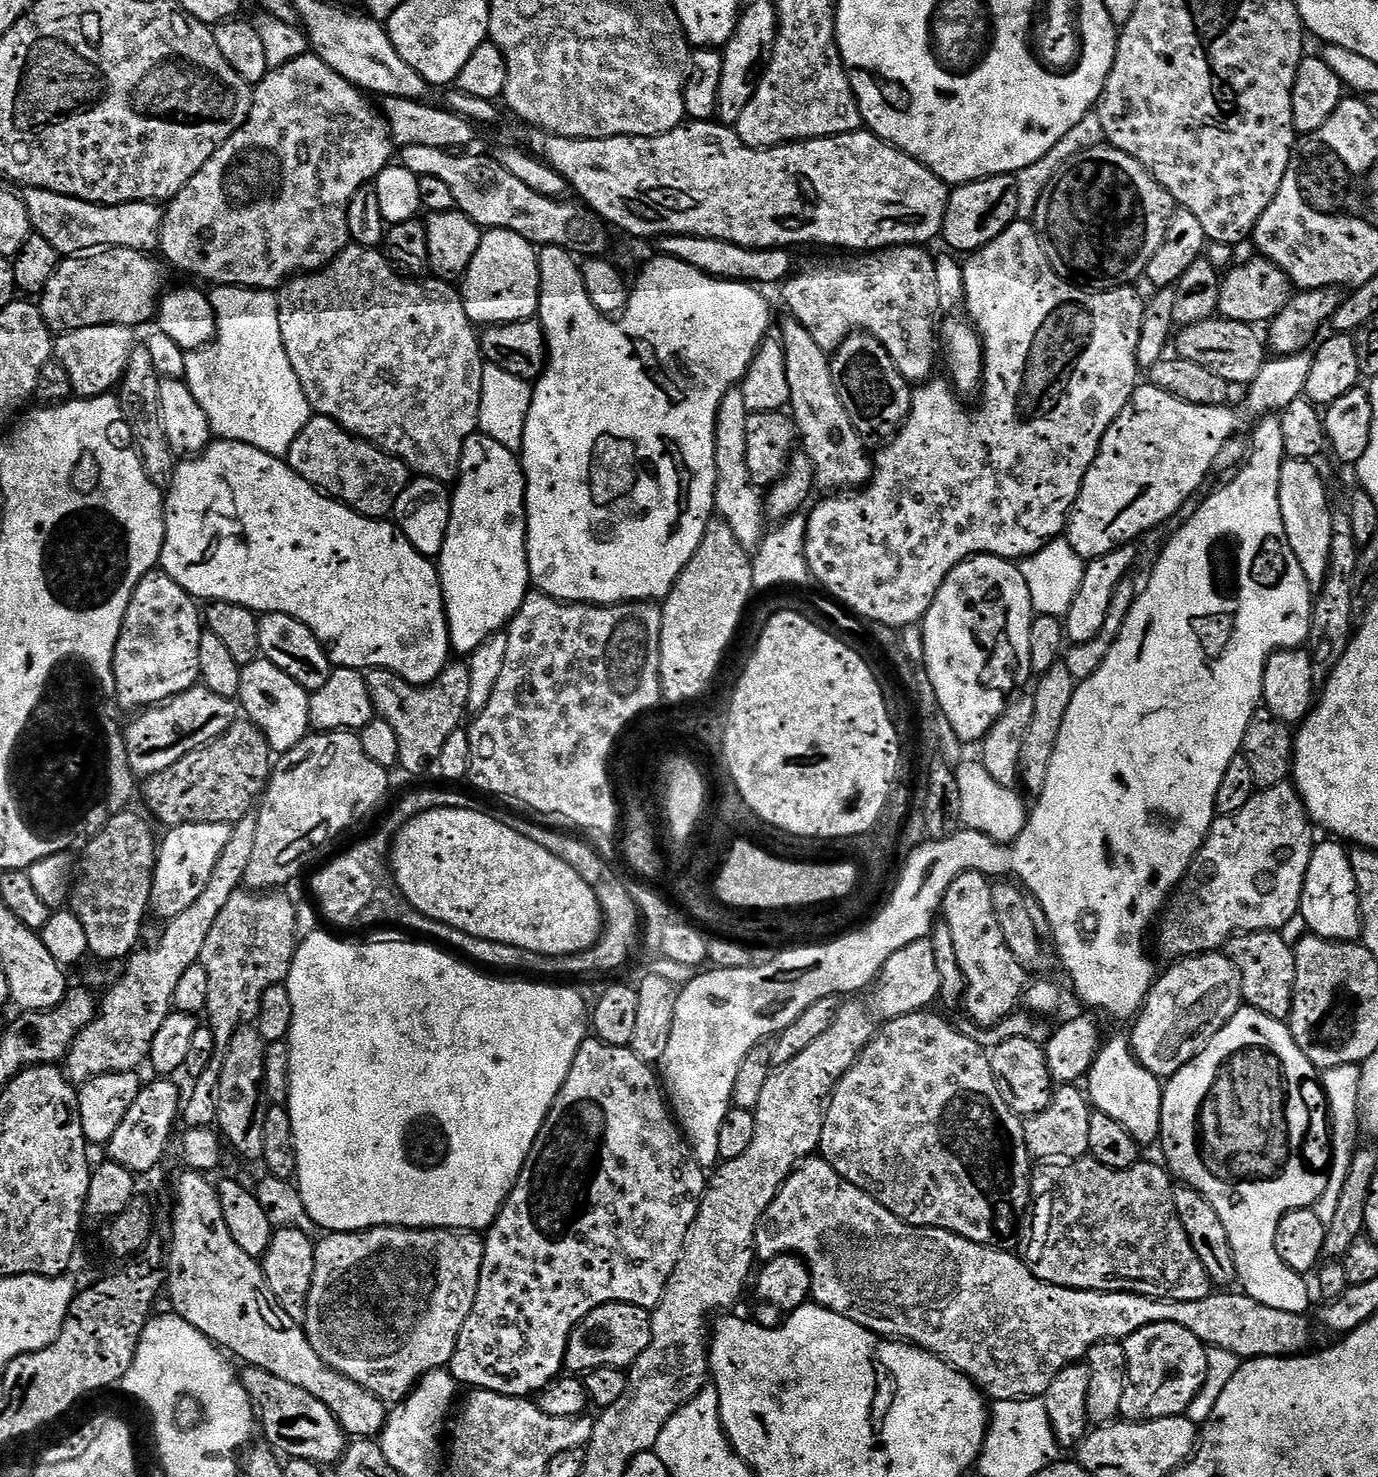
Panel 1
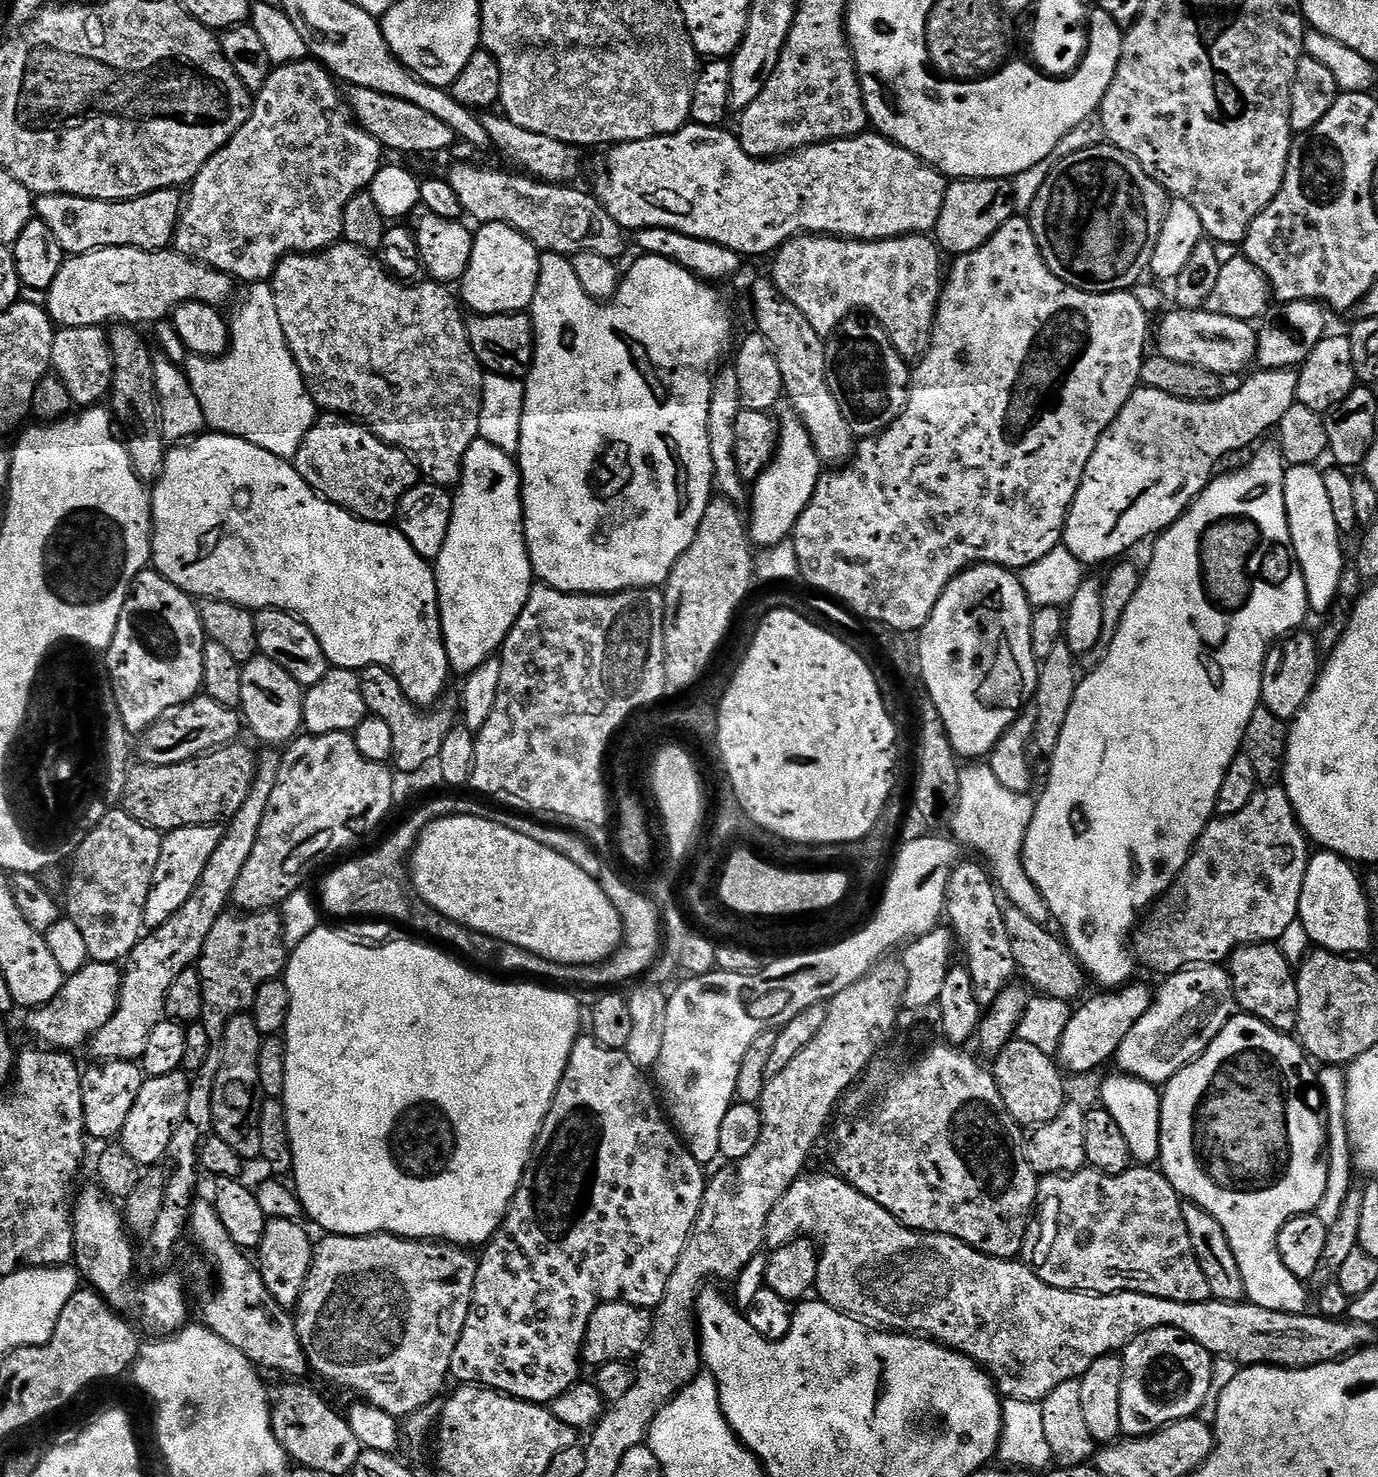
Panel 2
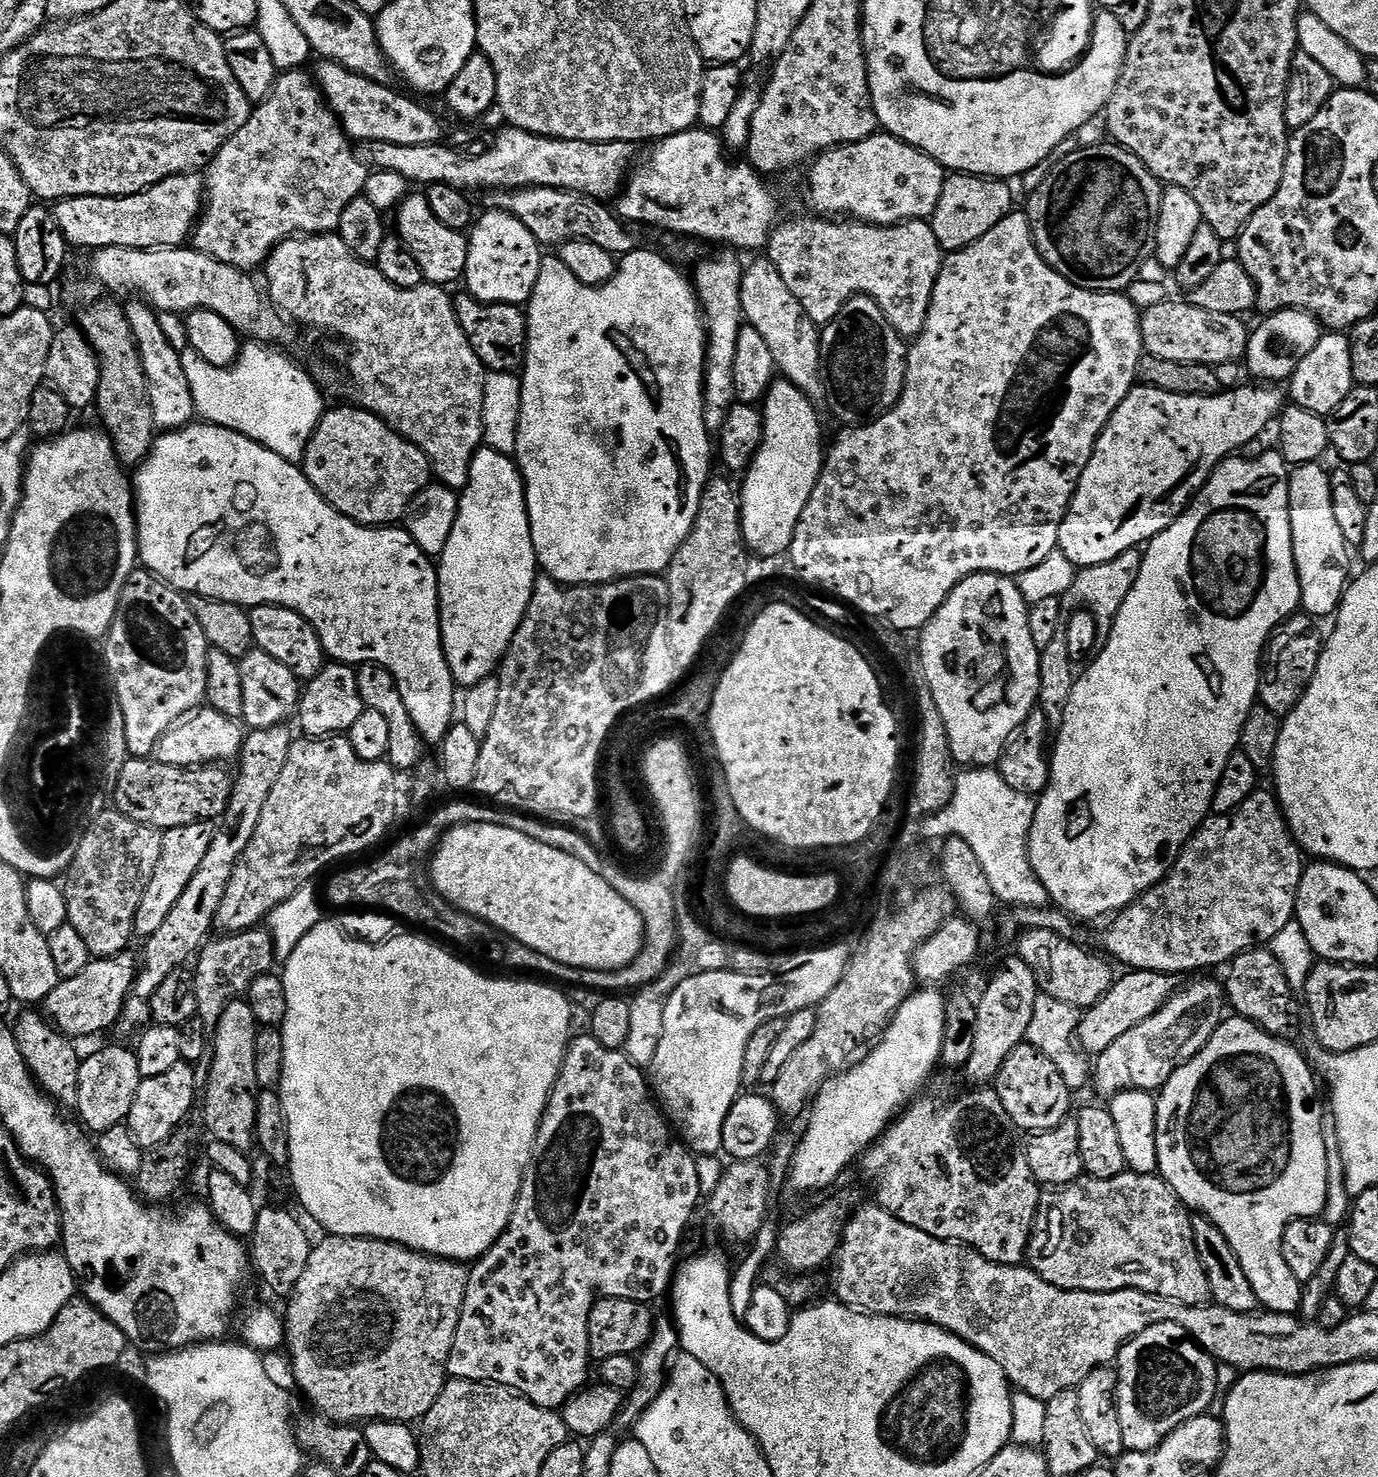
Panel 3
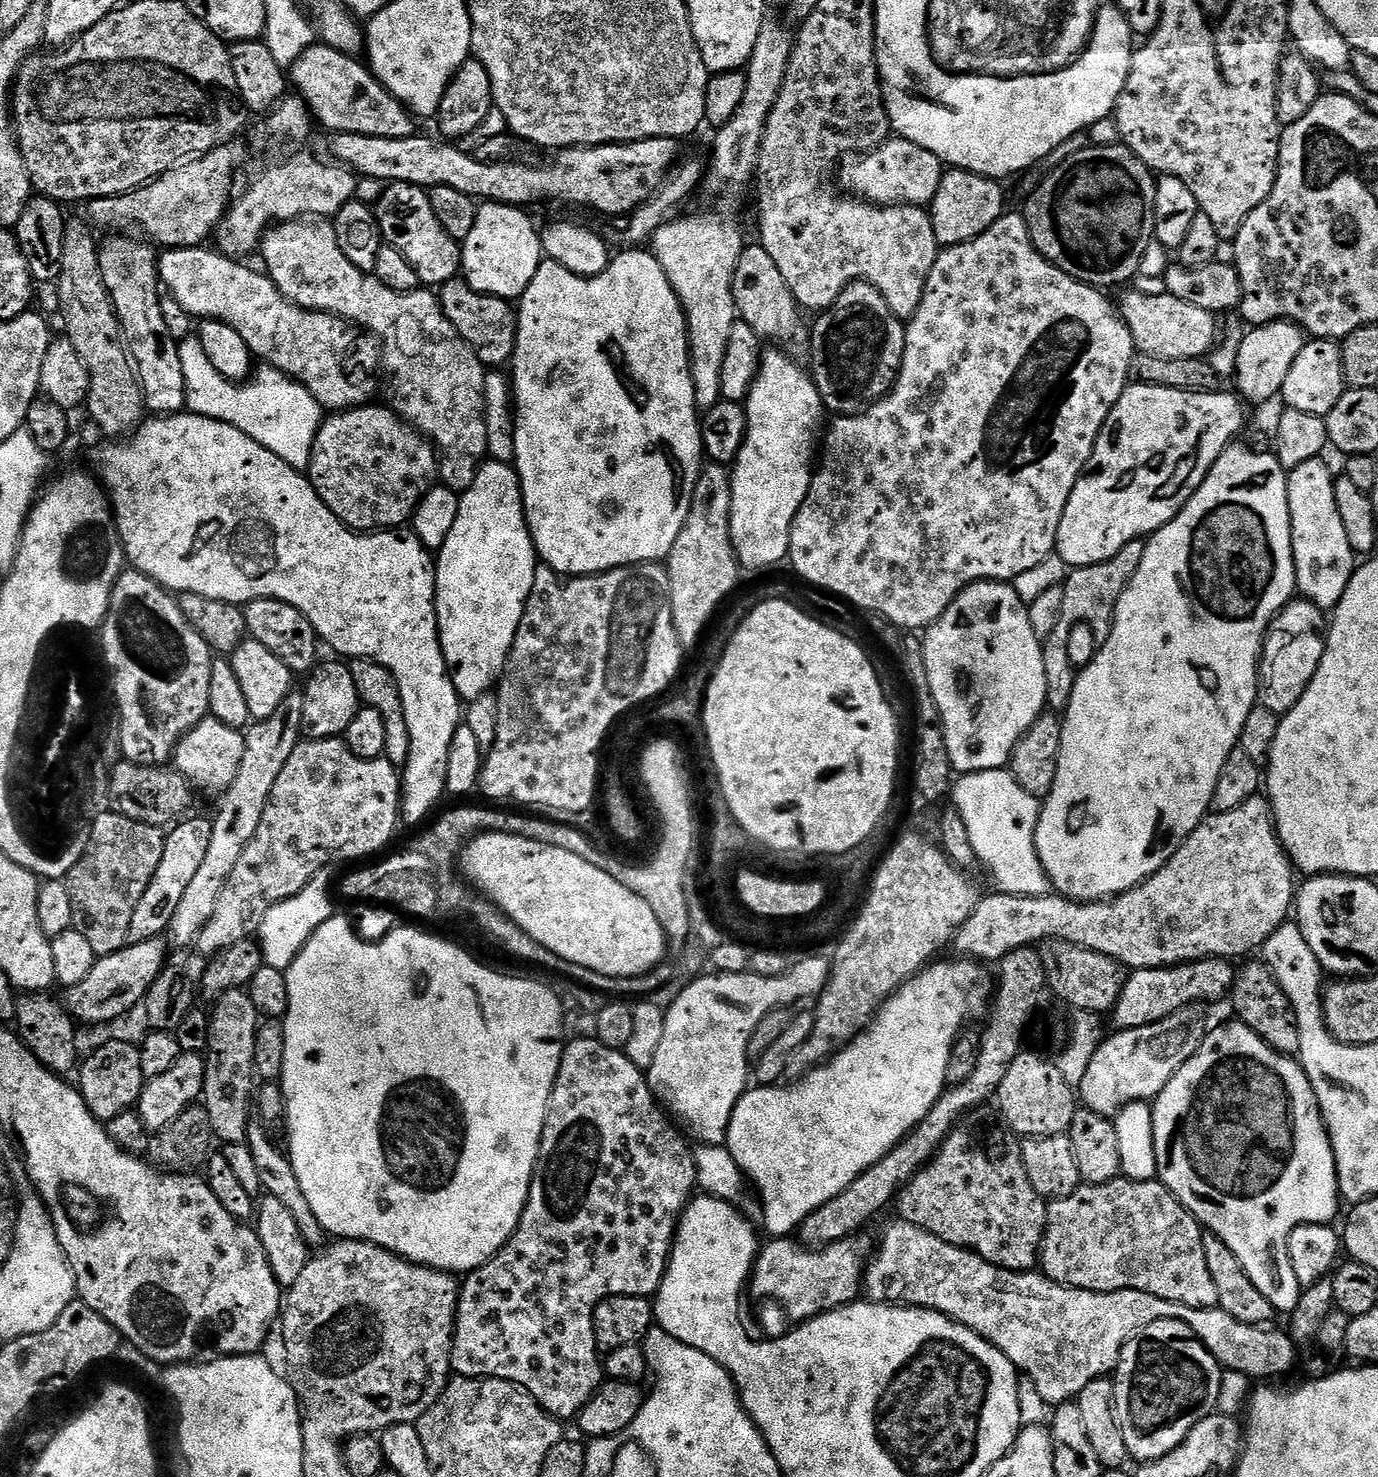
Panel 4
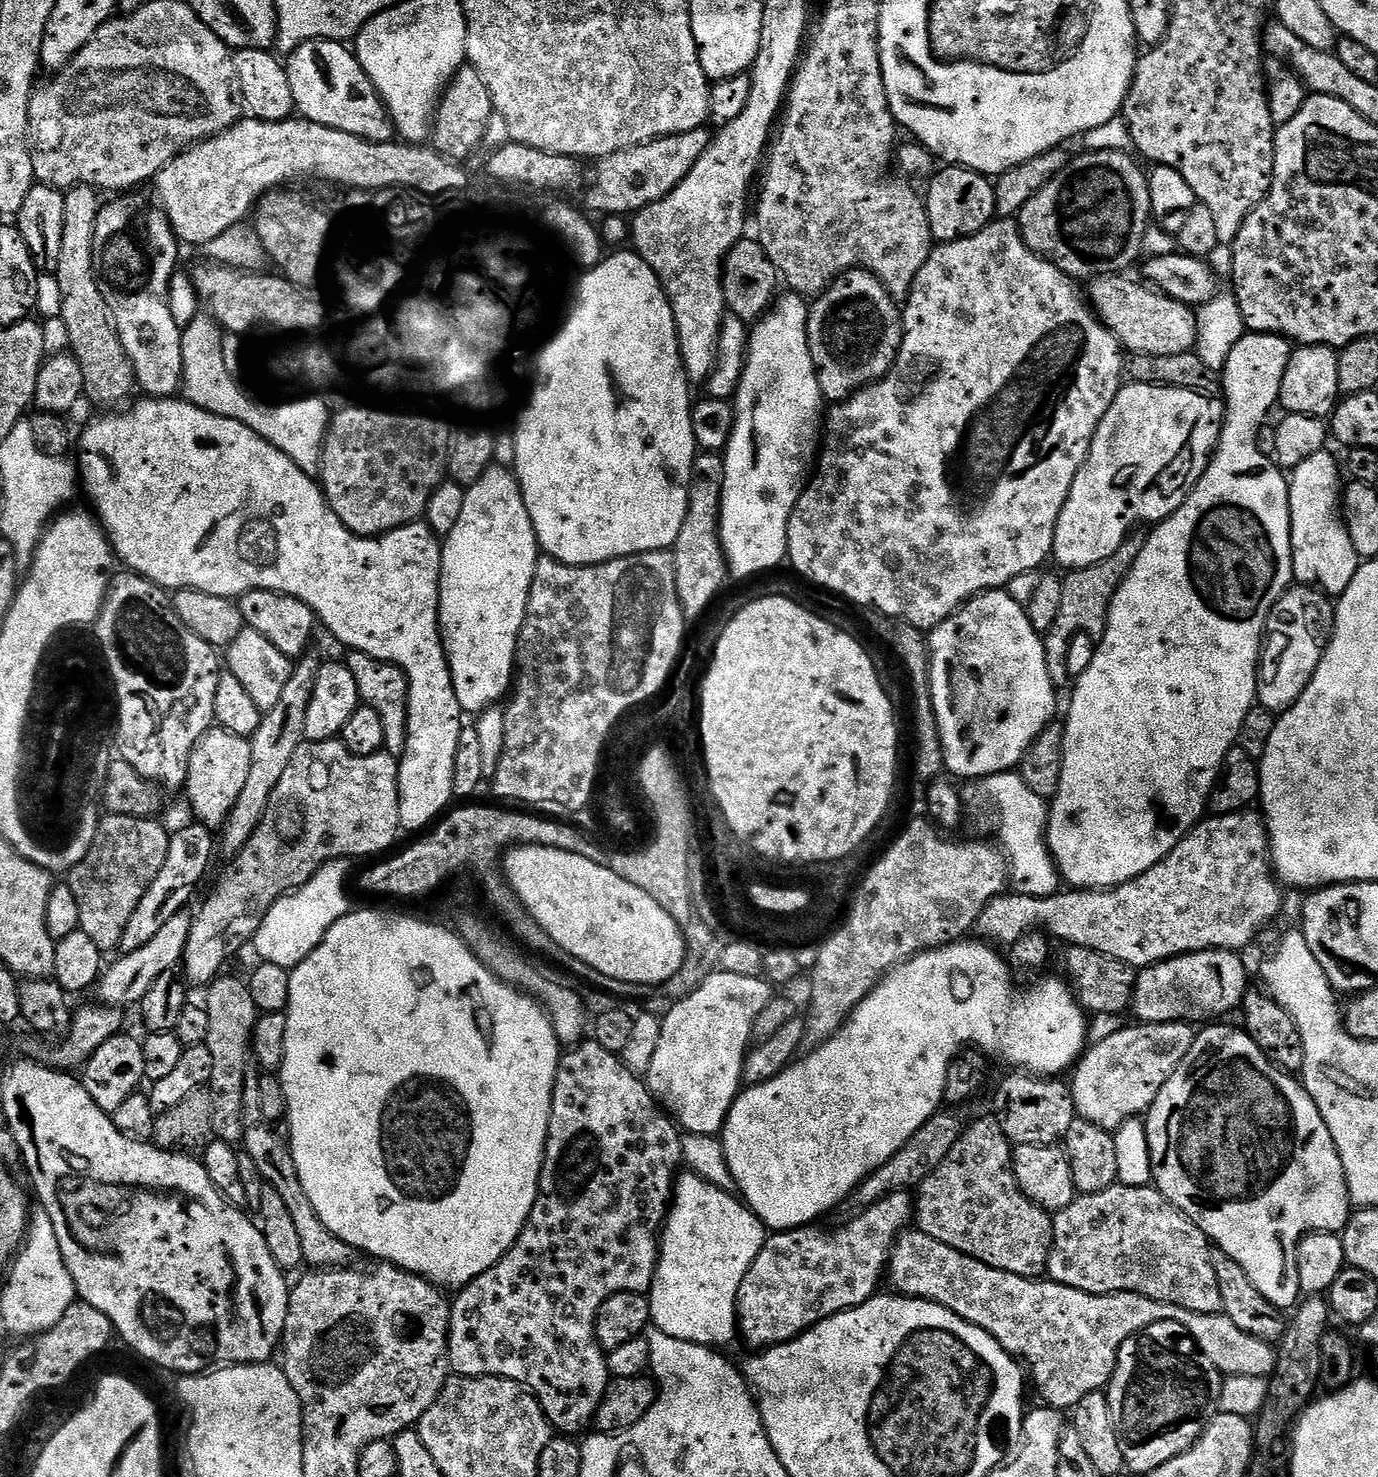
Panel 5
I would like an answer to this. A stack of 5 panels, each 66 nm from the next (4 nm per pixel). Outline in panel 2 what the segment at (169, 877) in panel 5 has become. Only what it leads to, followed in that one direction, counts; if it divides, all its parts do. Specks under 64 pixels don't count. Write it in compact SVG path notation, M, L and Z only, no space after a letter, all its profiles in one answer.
M214 824L186 826L164 836L162 854L158 858L158 870L154 870L150 898L146 898L145 929L151 930L162 926L174 914L178 914L182 906L186 906L186 898L194 894L202 878L202 870L206 870L206 862L210 862L210 854L218 850L223 836L224 828Z

